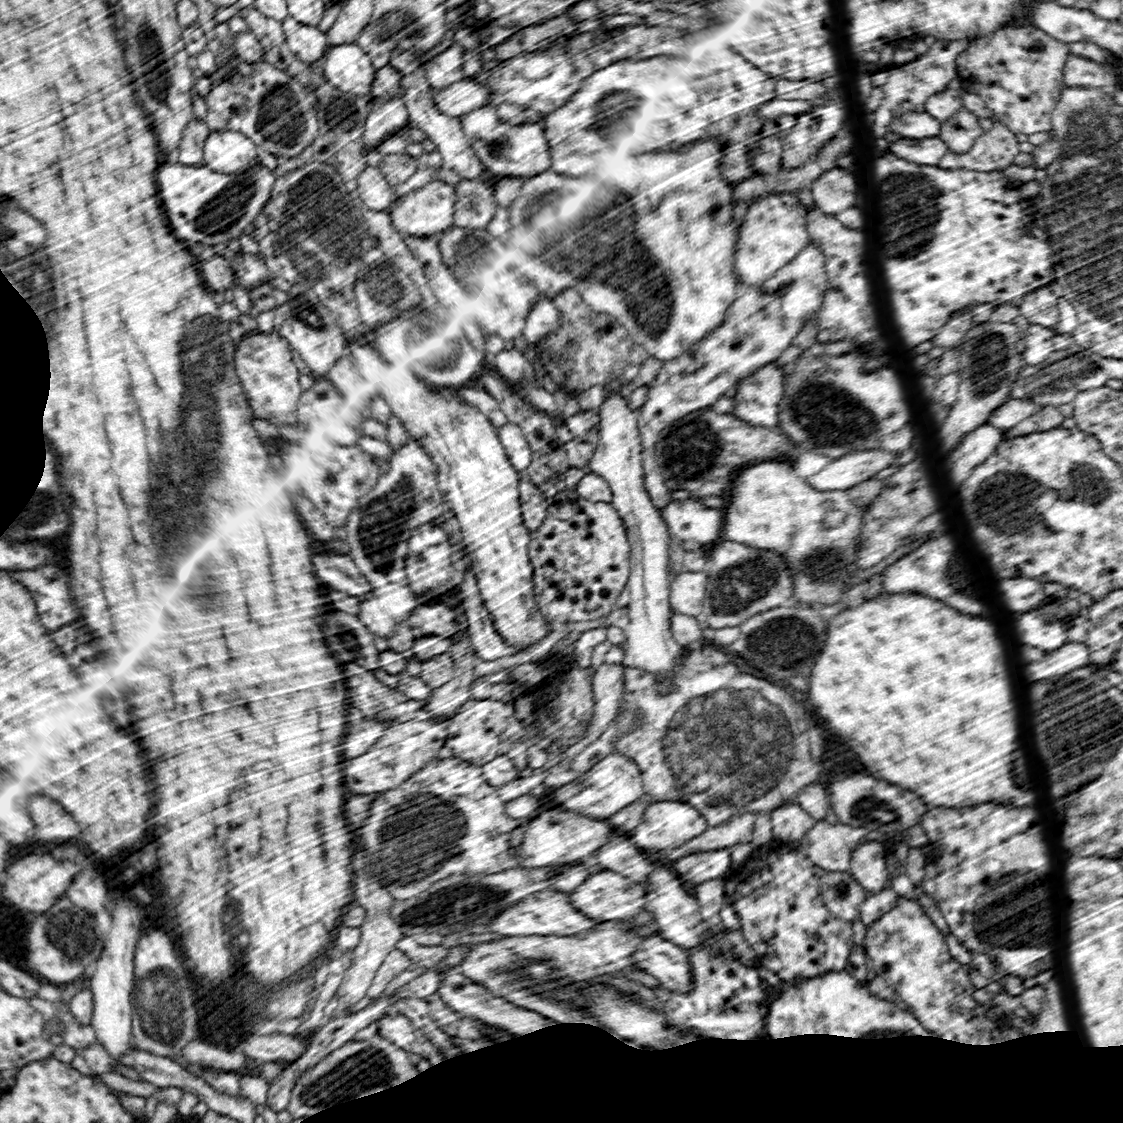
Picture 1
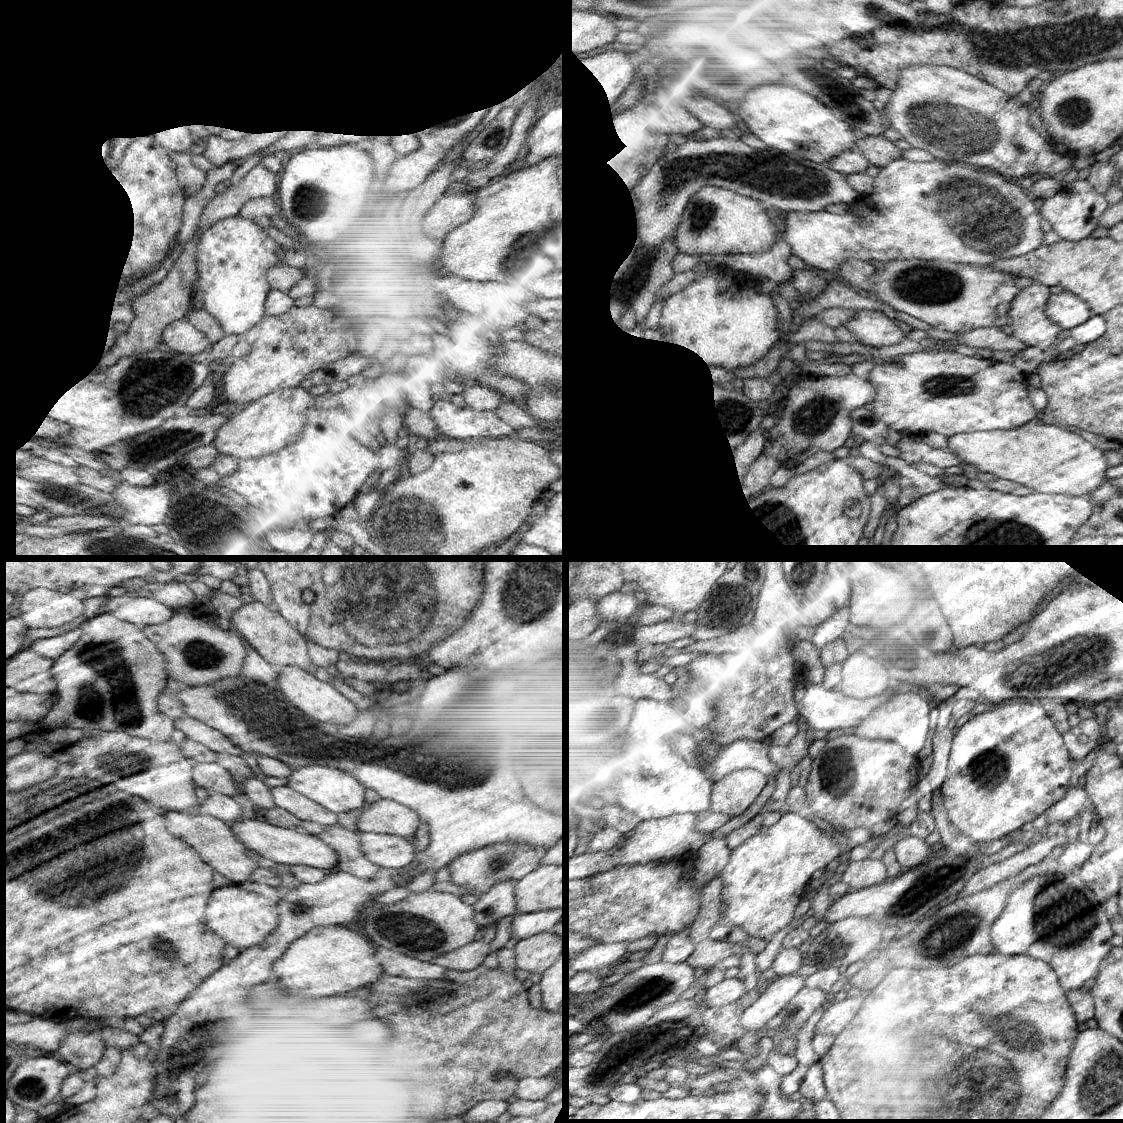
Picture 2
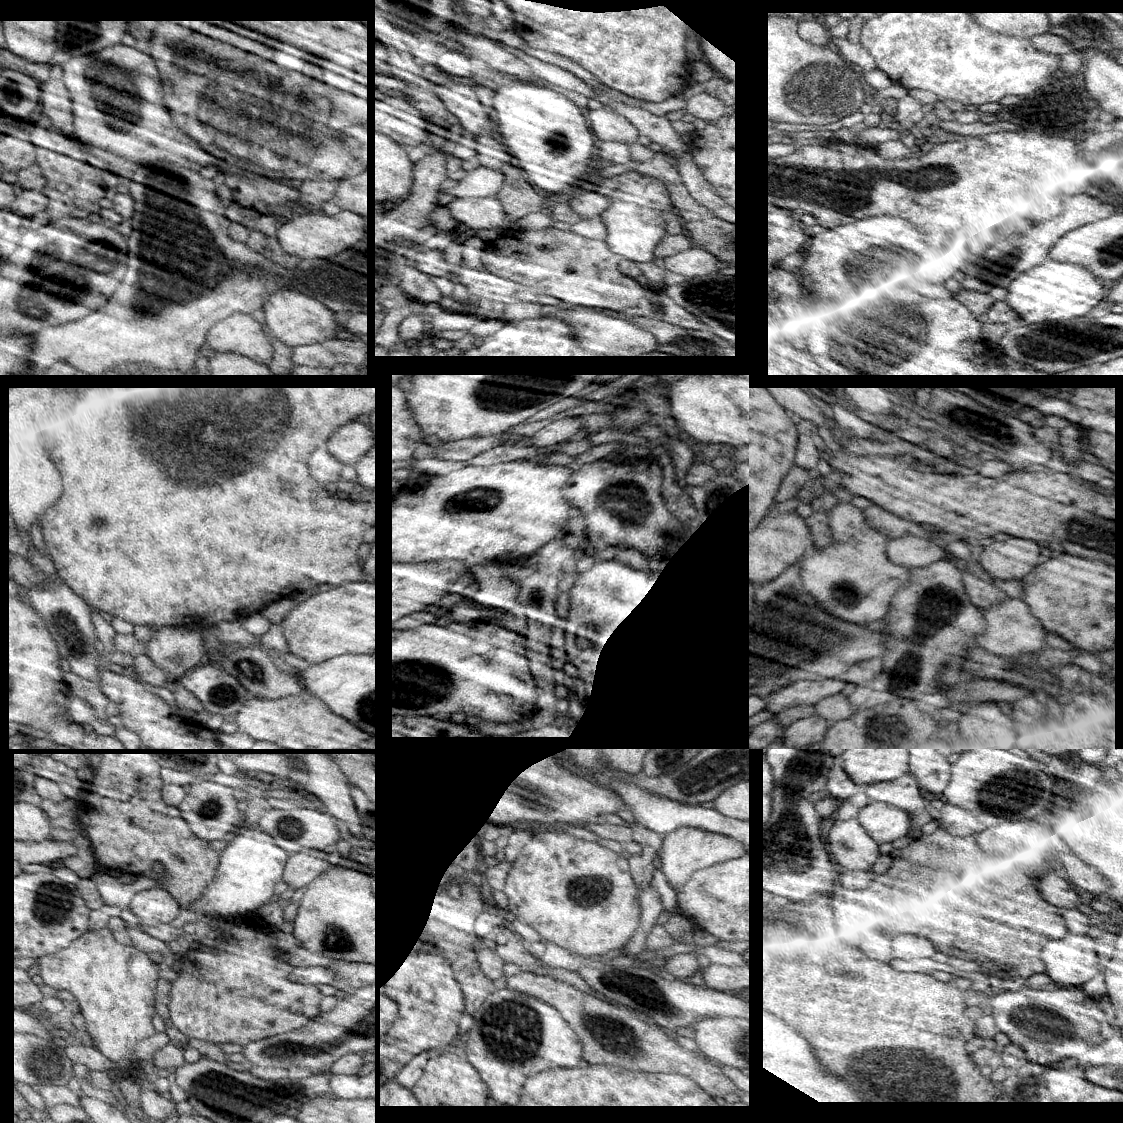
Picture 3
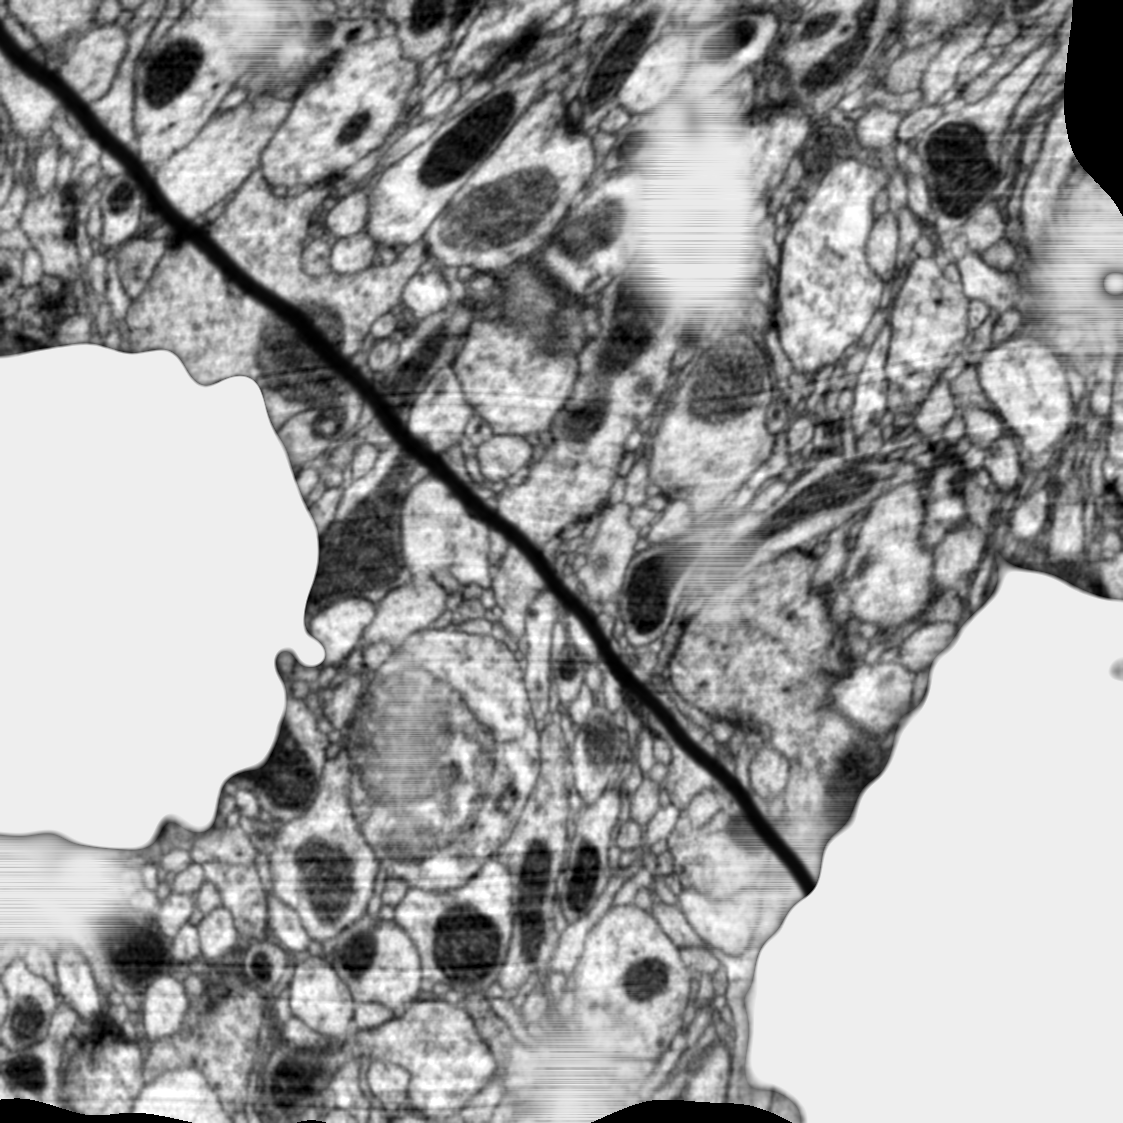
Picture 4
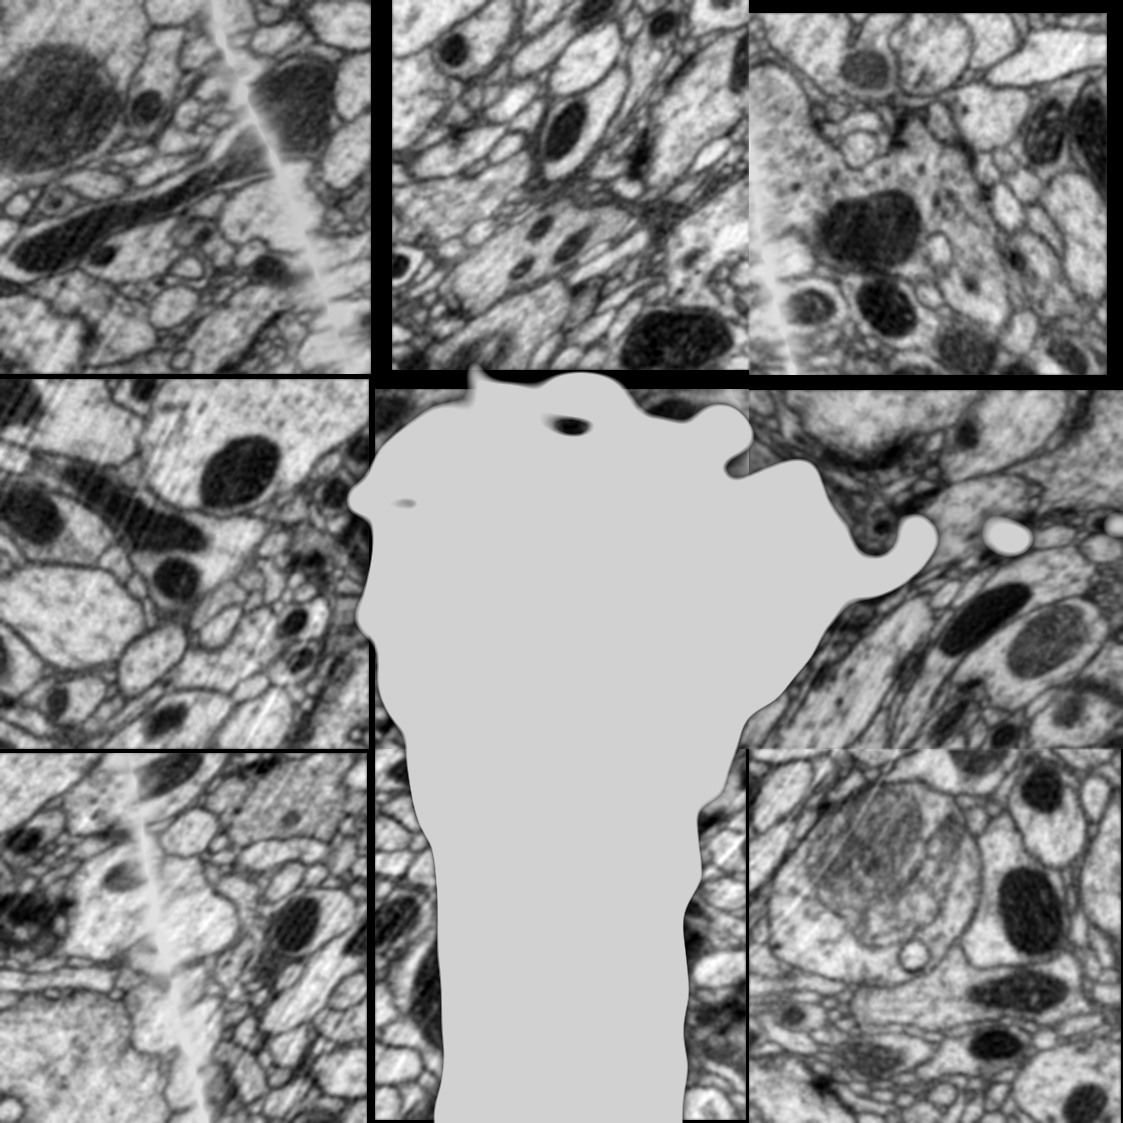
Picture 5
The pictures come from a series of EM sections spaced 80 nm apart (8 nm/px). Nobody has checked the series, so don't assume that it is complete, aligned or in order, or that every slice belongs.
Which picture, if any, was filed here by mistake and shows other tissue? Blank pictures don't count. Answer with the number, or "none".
1

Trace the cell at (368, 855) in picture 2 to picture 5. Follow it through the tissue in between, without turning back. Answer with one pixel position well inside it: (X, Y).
(350, 989)

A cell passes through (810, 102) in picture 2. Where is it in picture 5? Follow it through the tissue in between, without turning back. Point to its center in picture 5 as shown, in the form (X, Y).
(586, 59)

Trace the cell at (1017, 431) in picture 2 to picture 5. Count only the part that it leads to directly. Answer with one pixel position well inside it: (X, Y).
(1001, 433)

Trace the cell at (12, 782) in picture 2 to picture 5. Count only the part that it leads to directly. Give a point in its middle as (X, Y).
(95, 184)

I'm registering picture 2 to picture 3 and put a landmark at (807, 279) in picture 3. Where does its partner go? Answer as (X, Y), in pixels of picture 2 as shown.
(1031, 155)

